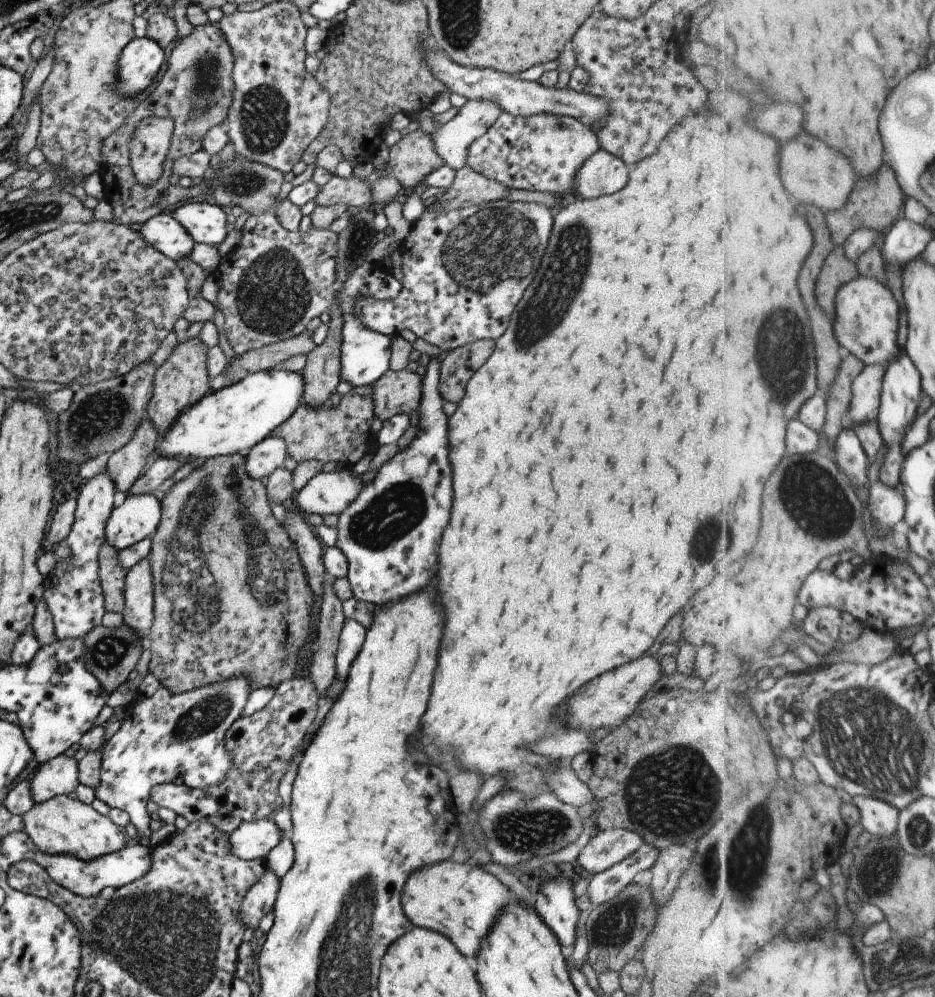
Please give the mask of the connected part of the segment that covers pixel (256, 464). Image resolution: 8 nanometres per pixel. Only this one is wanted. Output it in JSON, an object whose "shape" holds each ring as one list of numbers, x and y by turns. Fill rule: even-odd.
{"shape":[[267,436,244,454,246,473,252,479,267,478,277,467,282,466,287,454,286,444,279,437]]}

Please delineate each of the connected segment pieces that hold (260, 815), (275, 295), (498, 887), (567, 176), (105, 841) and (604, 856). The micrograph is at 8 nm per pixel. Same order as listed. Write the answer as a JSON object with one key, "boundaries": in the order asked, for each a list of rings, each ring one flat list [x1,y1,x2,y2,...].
{"boundaries":[[[308,676,303,679,291,678,279,683,271,700,268,700,263,708,256,710,249,716,237,717,226,730,224,747,227,753,232,754,232,765,220,783,206,787,188,787,184,783,180,785,159,783,150,788,148,800,155,802,158,807,165,807,176,815,183,816,187,822,207,821,218,831,224,833,230,833,241,823,250,823,271,817,271,814,280,805,277,793,279,779,285,774,292,754,305,736,307,726,315,718,318,700,315,685,308,679]],[[272,208,267,209,265,212,259,214,249,214,243,223,240,231,240,239,238,245,235,246,230,253,227,253,218,262,216,272,213,274,216,283,218,284,217,303,213,306,218,306,224,316,224,333,227,342,232,347,233,352,237,355,242,355,251,349,258,349,265,345,276,343,277,341,284,341,288,338,297,336,305,332,307,323,314,316,319,316,323,311,329,311,330,306,334,302,334,295,339,286,336,284,335,276,335,257,336,257,336,242,337,235,333,231,327,229,316,229,311,227,307,232,295,230,293,232,285,230,277,220]],[[445,859,434,865,425,865,423,868,412,870,404,882,400,902,403,914,413,927,440,932,453,942,463,956,473,956,473,954,476,956,477,948,488,935,491,925,498,920,498,914,513,902,511,896,512,893,505,885,493,874,483,871,479,865,470,866,464,862,451,862]],[[503,111,485,134,469,144,465,164,508,188,550,192,559,199,568,200,567,193,572,192,575,173,599,148,594,131,569,115,539,113,518,117]],[[57,795,32,806,22,814,22,831,36,849,48,855,70,854,92,861,125,846,123,829,113,824,107,815,97,813,91,805,81,803,74,795]],[[624,828,600,830,581,848,574,865,578,870,587,872,590,877,631,854,641,843,641,836,632,830]]]}

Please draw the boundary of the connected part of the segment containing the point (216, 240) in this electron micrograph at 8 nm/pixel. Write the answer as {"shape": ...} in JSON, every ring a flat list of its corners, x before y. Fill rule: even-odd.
{"shape":[[184,202,170,215,187,231,194,243,217,246,230,229,221,206,206,202]]}

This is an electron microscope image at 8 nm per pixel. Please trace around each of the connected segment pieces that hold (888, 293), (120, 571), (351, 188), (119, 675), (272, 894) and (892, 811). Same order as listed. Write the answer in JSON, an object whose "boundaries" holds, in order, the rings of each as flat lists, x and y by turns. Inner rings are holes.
{"boundaries":[[[861,275,843,285,837,296,834,331,844,352,858,356,865,365,889,366,900,351,897,345,899,310,894,292,879,280]],[[107,543,98,550,98,577,107,612,122,612,124,605,124,578,127,569,117,564,118,552]],[[333,174,316,194,314,201,321,206,339,203,361,208,372,202,370,184,352,174,346,177]],[[125,623,117,628,97,625,82,638,84,642,84,665,99,682,101,688,110,694,119,684,127,680,129,672,135,668,141,649,144,644,140,642,140,636]],[[267,870,242,898,238,913,243,914,240,922,245,928,255,930,263,915,272,910,278,891,279,878]],[[855,795,863,828,875,836,891,837,900,825,900,811,895,805,873,795]]]}

